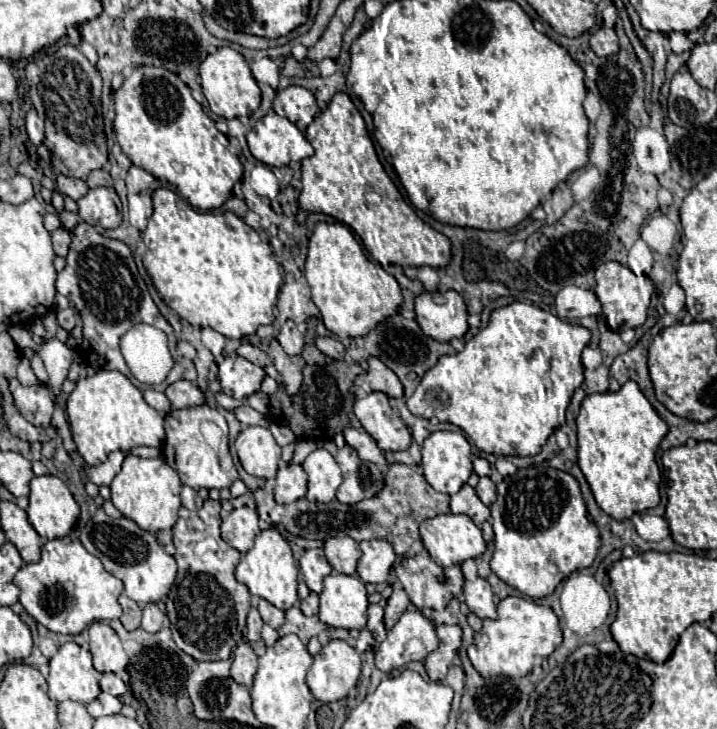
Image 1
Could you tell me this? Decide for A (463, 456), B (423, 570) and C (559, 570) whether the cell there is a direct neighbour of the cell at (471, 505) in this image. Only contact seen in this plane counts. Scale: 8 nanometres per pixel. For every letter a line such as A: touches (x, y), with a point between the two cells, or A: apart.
A: touches (459, 489)
B: apart
C: touches (490, 513)

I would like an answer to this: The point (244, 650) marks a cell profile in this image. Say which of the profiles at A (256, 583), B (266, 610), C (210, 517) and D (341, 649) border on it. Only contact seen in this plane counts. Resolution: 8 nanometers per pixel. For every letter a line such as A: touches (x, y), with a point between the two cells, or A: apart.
A: apart
B: apart
C: touches (235, 648)
D: apart

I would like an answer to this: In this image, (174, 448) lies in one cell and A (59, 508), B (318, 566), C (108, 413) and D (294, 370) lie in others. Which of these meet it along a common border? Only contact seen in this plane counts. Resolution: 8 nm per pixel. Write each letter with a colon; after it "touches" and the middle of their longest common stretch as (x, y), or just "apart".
A: apart
B: apart
C: touches (164, 431)
D: apart

